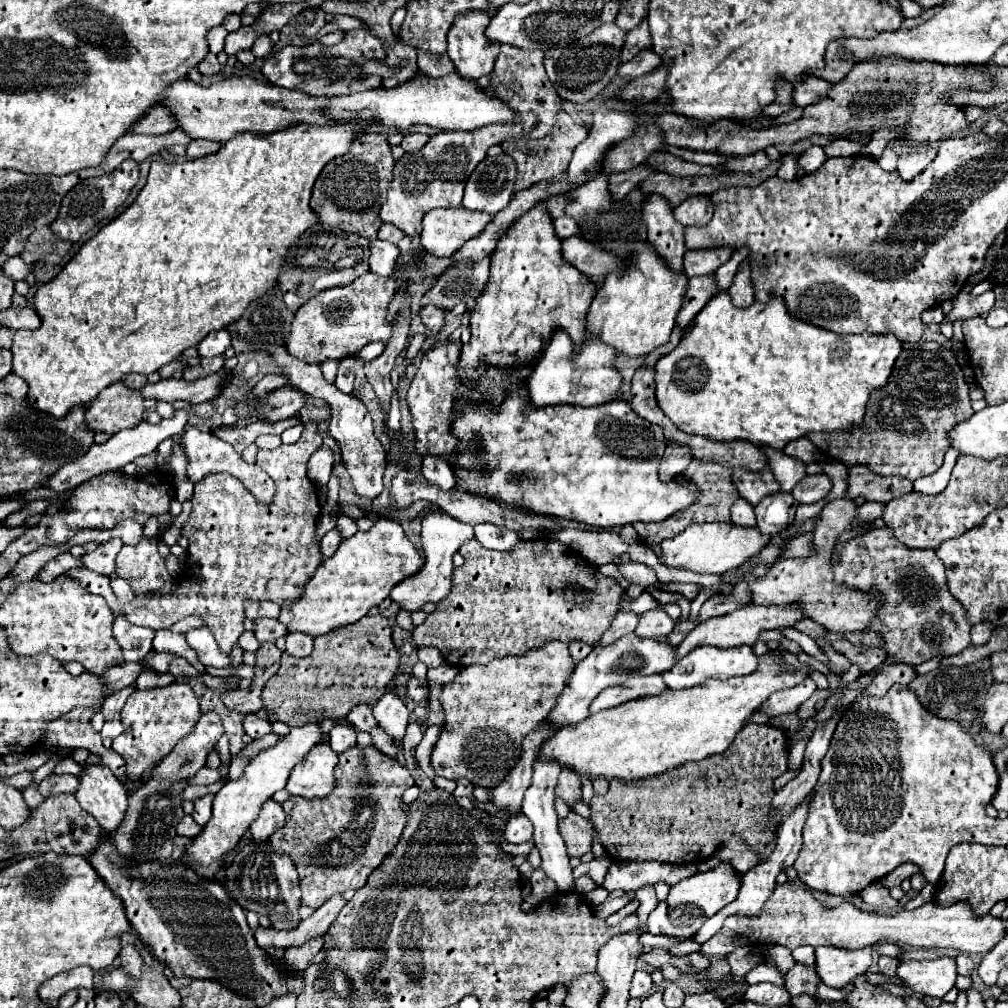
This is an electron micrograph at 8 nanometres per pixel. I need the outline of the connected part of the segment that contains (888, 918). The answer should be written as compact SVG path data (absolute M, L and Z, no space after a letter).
M775 884L775 890L767 904L761 908L757 918L747 918L741 914L733 914L725 920L723 928L709 938L701 946L701 954L711 958L707 968L707 978L713 982L725 980L731 976L731 968L727 964L727 956L733 954L739 946L735 938L749 940L753 944L781 944L789 950L797 946L835 946L845 950L857 950L865 946L873 946L879 942L893 944L909 944L913 948L943 948L943 950L959 950L967 954L985 954L1005 936L1003 920L993 918L991 914L977 918L967 902L957 902L949 908L939 904L925 904L917 910L897 910L897 912L865 912L855 908L851 902L845 902L837 908L827 908L813 898L809 890L797 884Z

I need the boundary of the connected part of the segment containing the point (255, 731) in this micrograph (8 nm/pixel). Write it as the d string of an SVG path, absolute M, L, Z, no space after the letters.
M247 714L243 720L243 730L251 740L257 740L271 732L271 722L267 718L259 718L257 714Z

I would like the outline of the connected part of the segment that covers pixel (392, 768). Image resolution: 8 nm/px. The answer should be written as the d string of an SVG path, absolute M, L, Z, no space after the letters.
M353 746L339 754L335 768L337 786L321 800L291 796L281 806L285 810L285 826L269 838L271 848L291 856L303 892L303 904L319 908L331 896L365 886L367 876L383 862L383 858L399 842L407 824L401 810L401 798L415 782L409 770L397 760L383 756L375 746Z

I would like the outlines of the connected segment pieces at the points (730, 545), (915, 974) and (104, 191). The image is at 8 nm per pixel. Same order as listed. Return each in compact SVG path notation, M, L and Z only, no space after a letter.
M695 524L677 534L671 540L663 540L659 562L677 568L677 570L691 570L697 574L715 574L721 576L723 572L741 566L745 560L755 556L763 550L769 542L769 536L763 536L757 528L739 528L735 524Z
M949 956L937 960L901 960L897 976L915 994L943 998L955 986L957 970L955 960Z
M125 160L111 174L103 174L99 178L89 178L89 180L79 182L63 198L61 208L59 208L59 218L51 224L51 230L63 240L77 242L83 234L93 230L105 216L111 216L115 212L115 208L119 208L127 200L131 188L137 184L137 180L139 180L139 164L135 164L135 160Z

